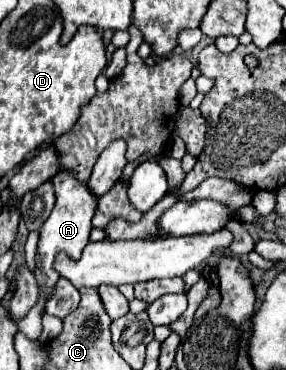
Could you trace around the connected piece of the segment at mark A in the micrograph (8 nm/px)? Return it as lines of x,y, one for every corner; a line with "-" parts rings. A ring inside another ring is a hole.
59,171
53,179
55,185
55,197
57,203
49,215
49,219
43,223
41,231
39,231
39,255
41,255
41,267
35,271
35,279
39,285
45,285
47,295
51,293
51,289
55,287
55,283
59,281
57,271
53,269
53,261
57,257
57,253
67,251
69,257
79,259
83,247
89,243
89,231
91,231
91,217
97,209
97,197
91,193
87,183
81,183
77,177
71,177
71,173
63,173

